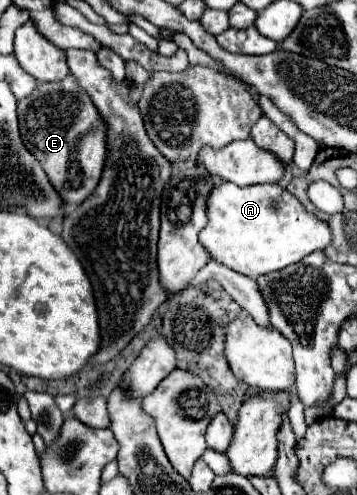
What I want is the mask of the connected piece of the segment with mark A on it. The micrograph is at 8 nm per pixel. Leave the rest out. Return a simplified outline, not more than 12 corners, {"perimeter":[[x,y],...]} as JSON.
{"perimeter":[[217,184],[199,242],[249,278],[333,240],[279,184]]}

